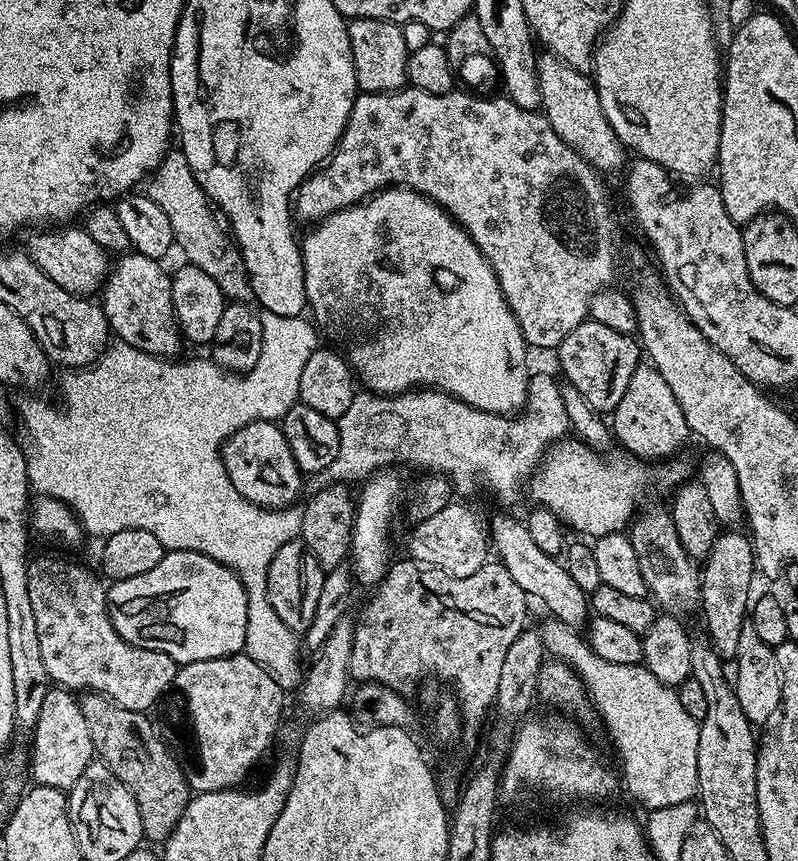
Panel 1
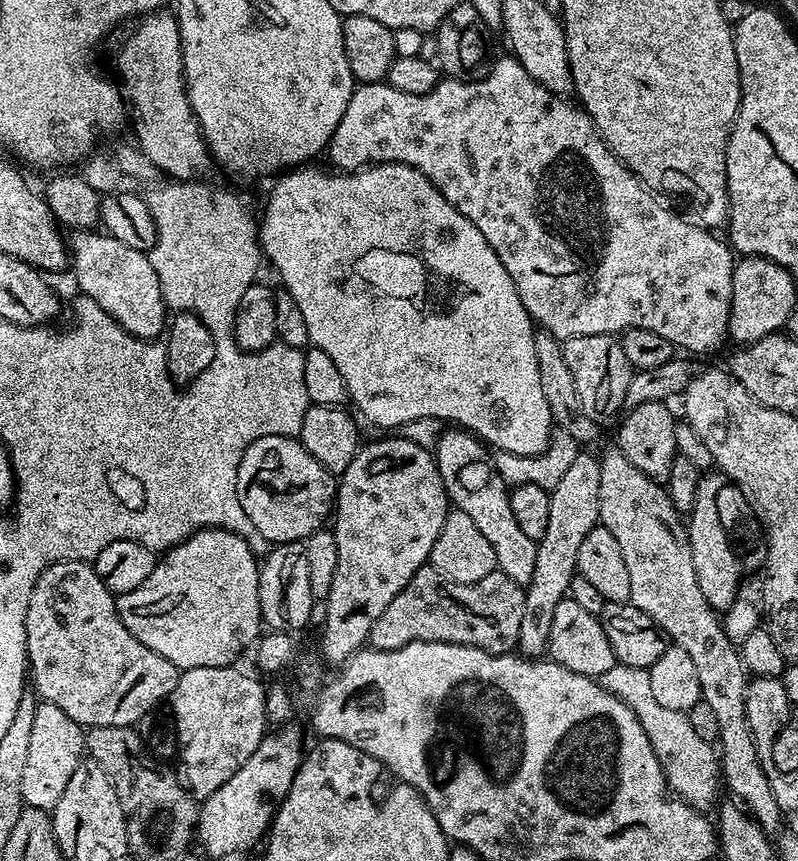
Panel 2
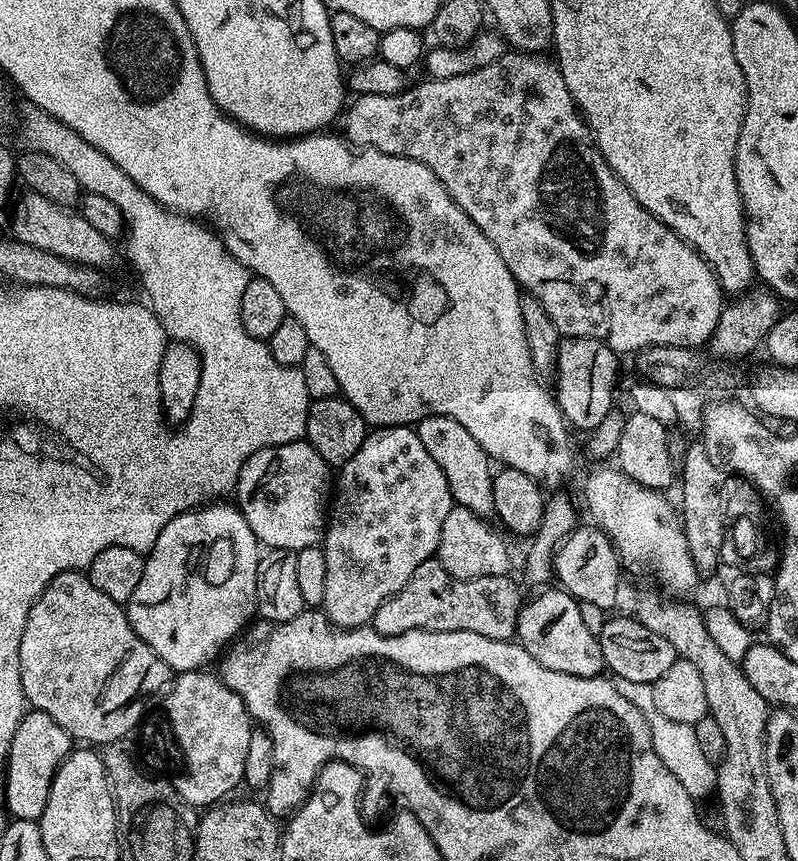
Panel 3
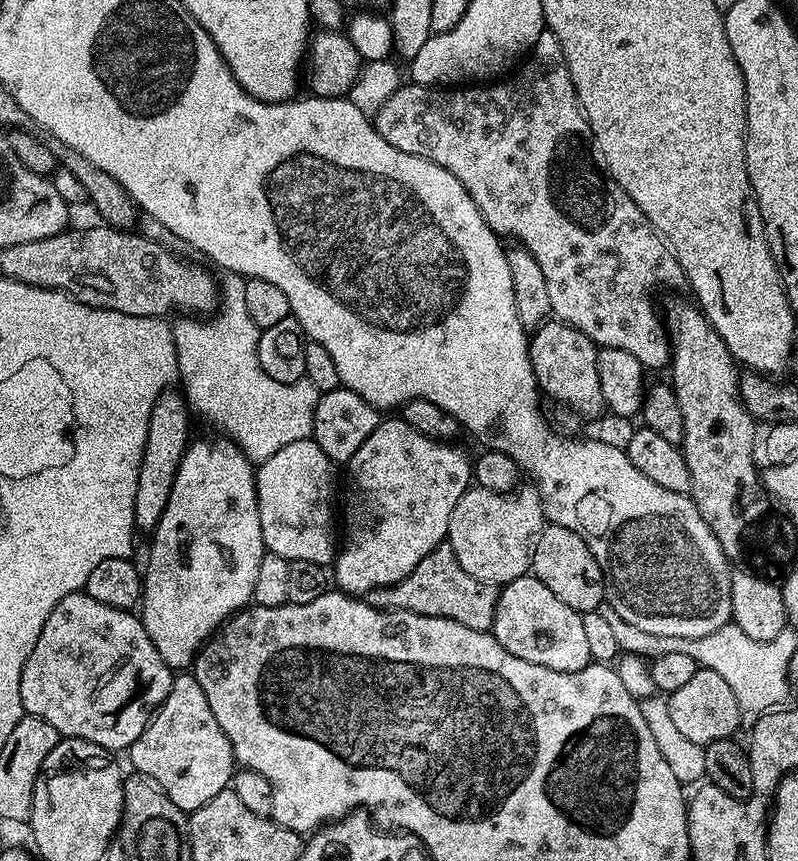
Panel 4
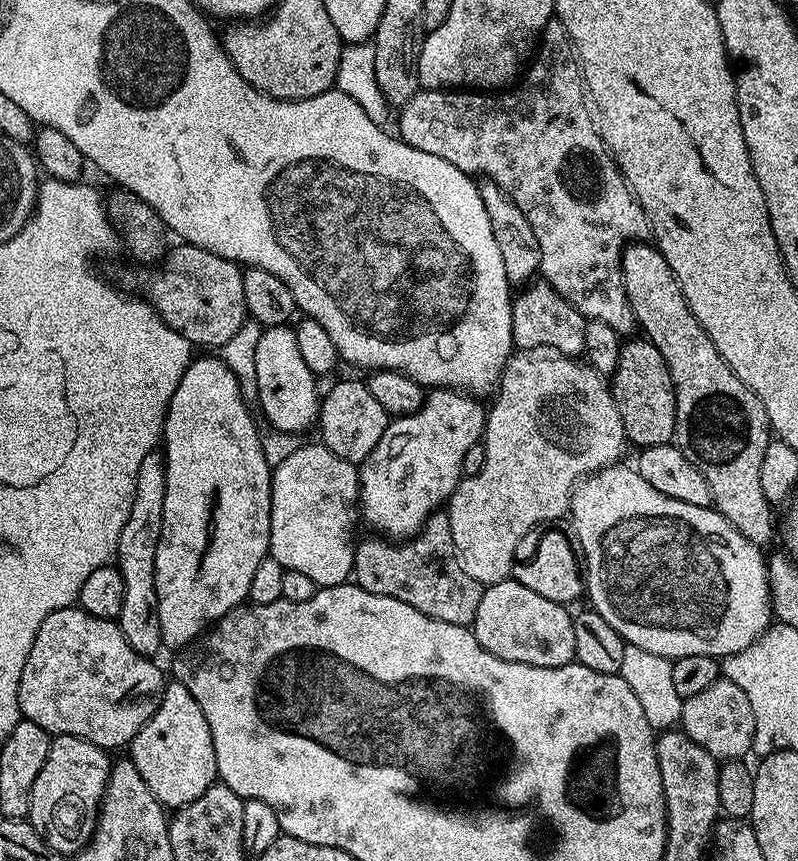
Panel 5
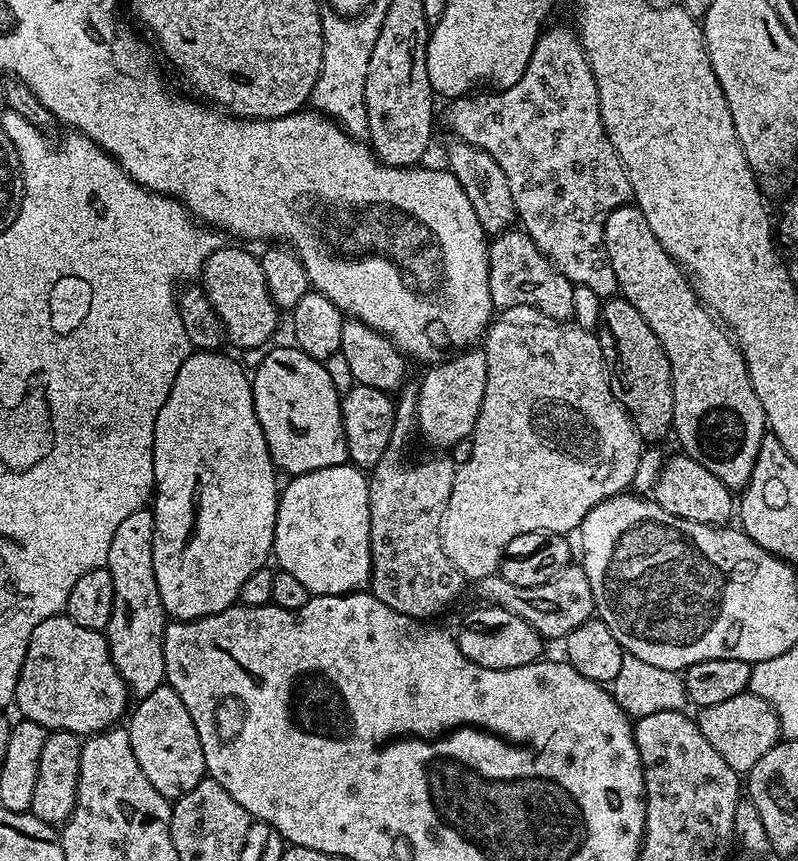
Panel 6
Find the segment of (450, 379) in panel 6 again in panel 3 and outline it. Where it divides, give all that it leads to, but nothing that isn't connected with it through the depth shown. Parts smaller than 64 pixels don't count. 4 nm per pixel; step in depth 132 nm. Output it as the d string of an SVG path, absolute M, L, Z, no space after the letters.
M415 427L385 431L384 440L379 435L379 431L369 431L362 446L358 446L358 454L339 469L340 481L334 484L330 519L322 541L326 558L326 598L322 611L340 630L371 625L378 606L398 594L422 562L435 557L438 538L442 538L442 522L446 522L446 514L454 507L446 476L422 446Z

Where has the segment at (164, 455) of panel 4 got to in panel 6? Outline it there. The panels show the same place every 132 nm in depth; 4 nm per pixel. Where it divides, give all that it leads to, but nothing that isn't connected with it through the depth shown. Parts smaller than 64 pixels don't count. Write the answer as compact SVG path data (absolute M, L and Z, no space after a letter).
M147 507L123 520L110 542L106 565L114 578L114 606L106 629L110 658L133 697L154 694L165 684L164 625L166 613L154 578L154 518Z

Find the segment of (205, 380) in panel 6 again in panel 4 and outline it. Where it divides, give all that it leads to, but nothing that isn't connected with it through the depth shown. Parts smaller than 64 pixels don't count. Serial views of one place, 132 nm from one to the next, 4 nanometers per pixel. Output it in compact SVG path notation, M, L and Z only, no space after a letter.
M227 438L219 439L193 439L189 443L168 495L166 510L162 510L162 518L151 533L148 569L145 567L142 572L144 591L138 605L138 615L144 621L146 634L150 634L150 642L154 642L154 650L162 654L173 670L187 669L184 667L195 661L204 641L229 617L249 607L254 582L258 578L258 566L266 554L253 465L237 444Z

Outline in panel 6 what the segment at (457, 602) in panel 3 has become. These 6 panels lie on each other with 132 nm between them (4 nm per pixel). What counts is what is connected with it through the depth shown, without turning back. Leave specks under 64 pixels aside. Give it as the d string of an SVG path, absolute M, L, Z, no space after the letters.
M405 383L399 389L394 403L394 430L386 454L370 470L370 550L372 551L372 578L370 591L390 610L424 622L427 616L444 612L464 592L466 577L446 558L440 527L446 518L450 490L454 490L457 464L451 455L432 454L429 460L417 464L404 461L404 447L417 435L419 387Z

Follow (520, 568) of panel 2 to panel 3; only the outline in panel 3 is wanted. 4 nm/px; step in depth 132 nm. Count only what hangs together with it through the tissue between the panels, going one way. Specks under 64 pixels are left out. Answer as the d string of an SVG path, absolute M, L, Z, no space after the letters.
M445 415L424 417L416 425L416 433L422 446L429 451L434 462L442 468L447 485L450 486L453 503L479 516L491 517L494 514L494 468L491 468L491 466L493 467L491 457L485 454L474 436L464 426L459 425L454 418L447 418Z

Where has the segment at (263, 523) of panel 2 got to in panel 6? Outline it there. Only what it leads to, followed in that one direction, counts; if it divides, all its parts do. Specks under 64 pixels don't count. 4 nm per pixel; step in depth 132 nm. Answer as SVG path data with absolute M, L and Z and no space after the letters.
M349 462L294 476L287 482L276 509L277 565L294 574L312 596L361 591L372 578L368 476Z

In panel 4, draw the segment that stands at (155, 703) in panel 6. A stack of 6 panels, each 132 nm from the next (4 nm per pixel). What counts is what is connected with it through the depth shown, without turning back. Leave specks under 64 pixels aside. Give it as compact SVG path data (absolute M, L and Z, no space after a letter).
M173 675L170 694L161 702L154 715L144 727L144 732L127 749L126 756L132 759L137 773L146 778L154 778L164 793L186 814L206 806L214 794L222 794L233 783L237 771L236 755L232 752L230 738L218 726L218 718L214 718L214 710L210 710L210 702L206 702L206 694L202 694L202 686L198 686L195 675Z

